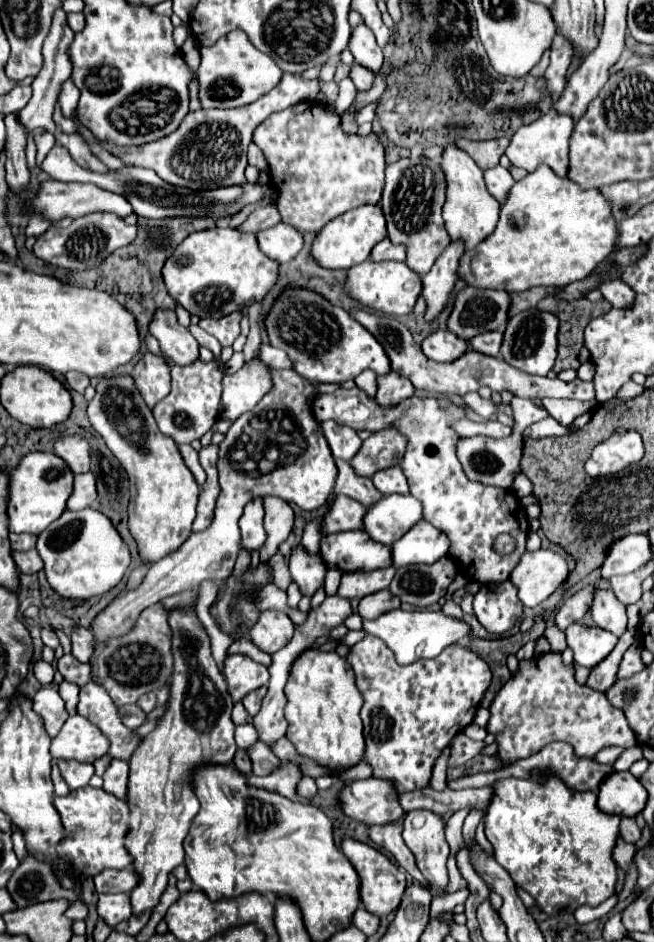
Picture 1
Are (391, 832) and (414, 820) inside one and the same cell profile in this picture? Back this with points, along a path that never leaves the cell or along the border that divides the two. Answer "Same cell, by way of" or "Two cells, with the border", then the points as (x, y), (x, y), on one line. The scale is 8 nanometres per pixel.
Two cells, with the border (402, 821), (404, 825), (403, 839), (407, 847), (413, 852), (417, 867), (429, 880), (430, 888)

